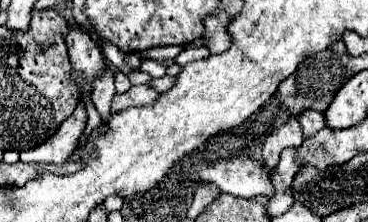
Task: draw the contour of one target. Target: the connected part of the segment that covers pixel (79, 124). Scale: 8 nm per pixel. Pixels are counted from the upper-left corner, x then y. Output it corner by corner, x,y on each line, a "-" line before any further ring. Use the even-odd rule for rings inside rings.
78,105
74,113
58,127
58,131
44,141
42,145
22,151
20,161
22,163
64,163
70,153
74,153
80,135
86,129
88,113
84,105

